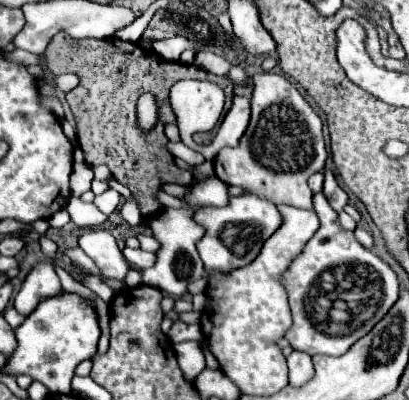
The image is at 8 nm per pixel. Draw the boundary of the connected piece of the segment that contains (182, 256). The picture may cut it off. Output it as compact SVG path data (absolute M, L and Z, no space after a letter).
M167 208L159 216L153 216L149 220L149 226L153 230L153 236L161 242L161 248L157 252L155 266L141 272L143 274L143 284L159 288L159 290L163 290L171 296L183 296L191 282L205 276L203 262L201 262L201 258L197 254L197 248L195 248L195 242L203 236L205 230L193 220L193 212L189 208L181 208L181 210Z

